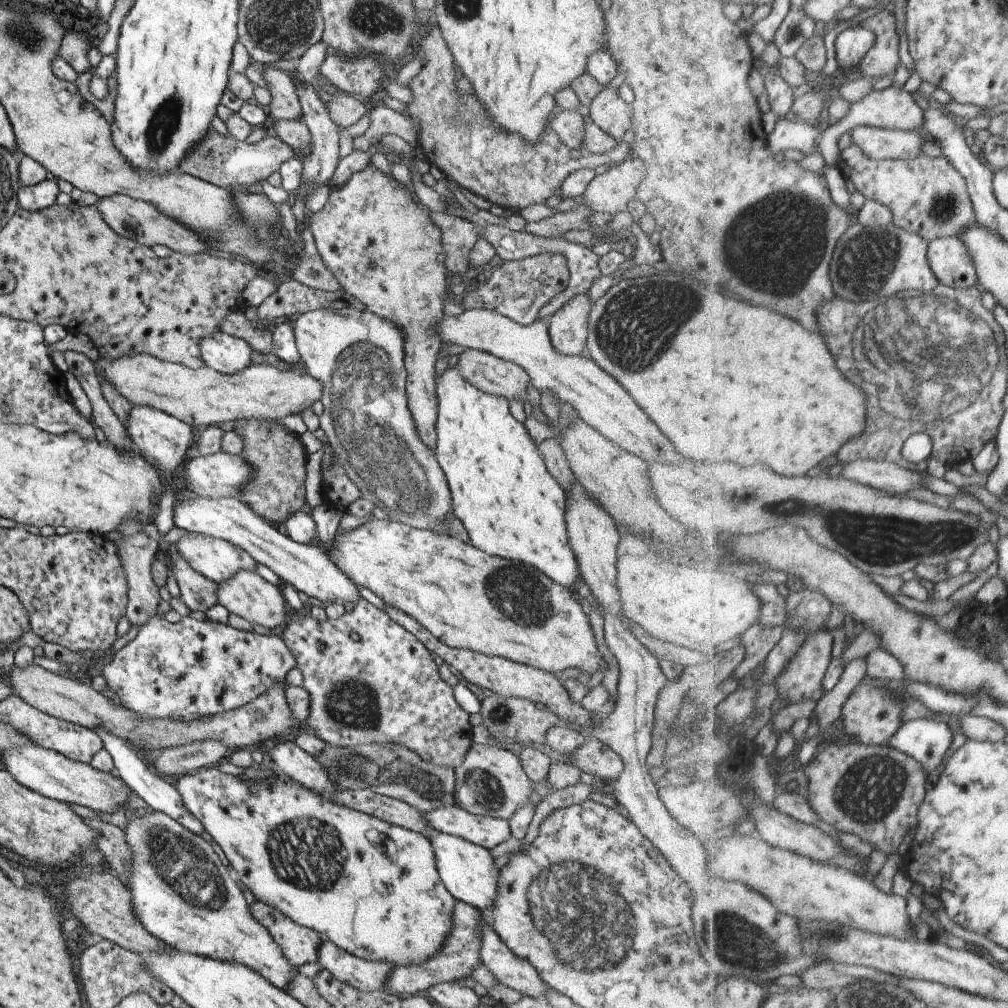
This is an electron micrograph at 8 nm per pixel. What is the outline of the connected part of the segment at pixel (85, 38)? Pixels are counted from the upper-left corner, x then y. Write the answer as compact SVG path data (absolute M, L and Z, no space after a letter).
M66 32L59 44L57 52L59 58L71 66L75 73L93 71L87 60L87 50L93 47L93 40L88 34L79 32Z

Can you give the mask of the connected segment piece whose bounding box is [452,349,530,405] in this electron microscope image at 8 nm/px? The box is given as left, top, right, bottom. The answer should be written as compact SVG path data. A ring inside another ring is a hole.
M476 349L464 350L452 362L457 366L459 376L478 390L503 396L507 401L519 398L527 405L525 388L530 380L521 366Z

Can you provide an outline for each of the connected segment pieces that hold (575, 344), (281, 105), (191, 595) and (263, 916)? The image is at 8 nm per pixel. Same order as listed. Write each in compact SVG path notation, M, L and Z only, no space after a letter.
M577 294L547 318L550 345L556 352L563 355L582 354L590 309L591 300L586 294Z
M263 66L262 78L271 94L271 102L266 108L267 122L300 121L302 112L289 73L274 66Z
M174 552L171 555L171 564L173 564L171 568L173 568L179 599L189 611L205 613L209 606L217 605L215 583L191 570L189 564Z
M255 899L249 912L269 932L273 942L279 946L281 956L295 968L304 963L317 963L317 948L322 938L311 928L295 924L279 910Z

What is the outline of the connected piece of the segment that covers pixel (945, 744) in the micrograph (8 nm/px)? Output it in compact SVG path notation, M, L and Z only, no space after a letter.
M919 718L904 721L903 727L891 738L889 746L921 762L933 774L953 744L954 730L948 719Z

